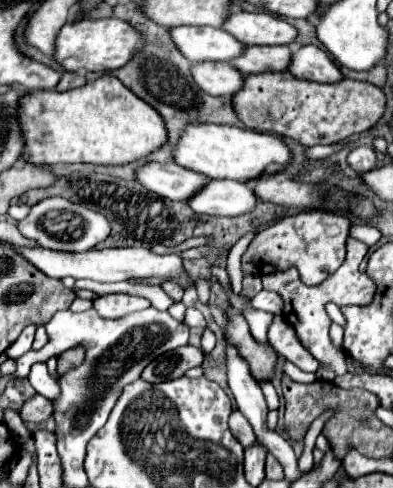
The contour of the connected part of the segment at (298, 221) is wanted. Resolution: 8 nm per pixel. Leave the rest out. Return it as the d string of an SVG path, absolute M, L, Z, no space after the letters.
M306 210L260 230L242 256L242 268L248 274L266 276L296 266L300 272L300 280L306 286L314 286L324 282L326 276L338 270L340 264L344 262L348 234L350 234L350 220L344 214Z

